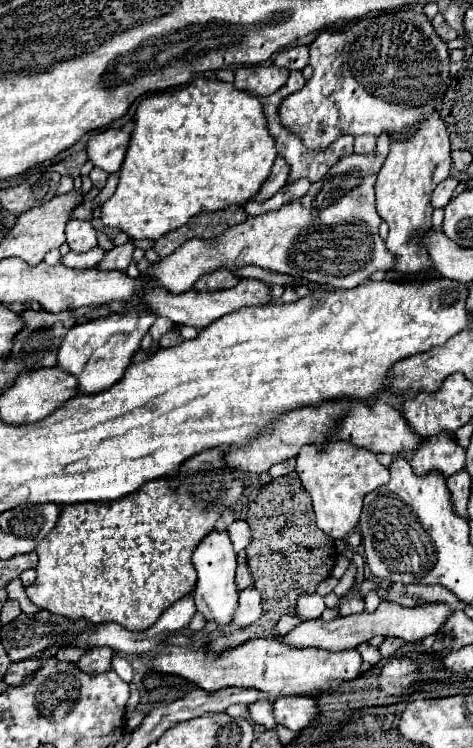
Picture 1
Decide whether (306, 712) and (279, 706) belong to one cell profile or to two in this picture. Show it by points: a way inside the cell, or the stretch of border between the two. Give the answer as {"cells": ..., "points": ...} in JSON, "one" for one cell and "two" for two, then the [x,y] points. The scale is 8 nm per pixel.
{"cells":"one","points":[[293,704]]}

